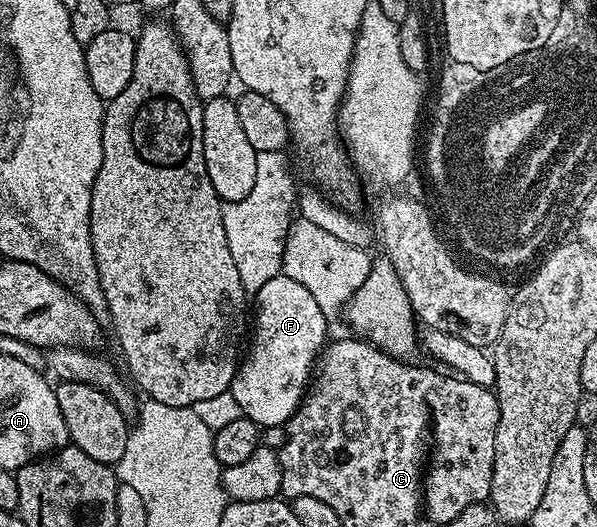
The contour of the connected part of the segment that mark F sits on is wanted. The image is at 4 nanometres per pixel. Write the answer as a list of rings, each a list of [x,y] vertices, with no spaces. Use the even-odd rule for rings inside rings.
[[[283,272],[254,294],[254,328],[231,387],[243,416],[264,429],[287,426],[310,388],[314,366],[330,337],[329,328],[314,295]]]

